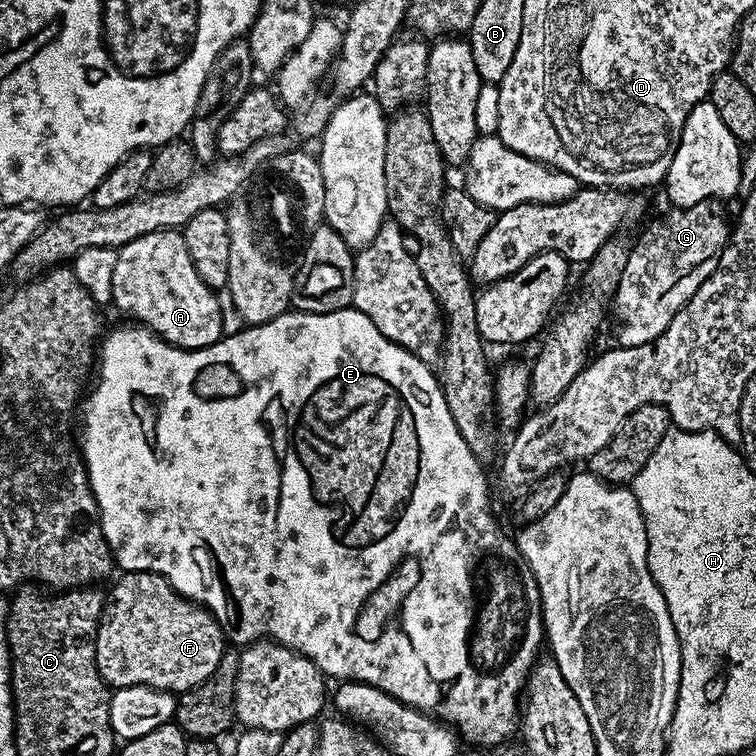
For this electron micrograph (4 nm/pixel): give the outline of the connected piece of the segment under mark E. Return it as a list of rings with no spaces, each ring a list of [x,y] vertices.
[[[351,306],[342,310],[334,310],[326,314],[310,314],[289,310],[282,313],[265,324],[245,326],[238,334],[233,336],[221,336],[218,342],[214,342],[205,348],[178,348],[174,344],[167,344],[161,340],[155,332],[135,323],[125,323],[125,328],[116,328],[108,337],[103,337],[98,348],[98,364],[100,360],[100,377],[96,380],[96,389],[88,396],[88,409],[84,412],[84,448],[82,447],[82,459],[85,468],[88,469],[88,481],[92,487],[94,498],[98,502],[100,511],[100,525],[102,534],[112,551],[112,559],[117,565],[121,564],[124,572],[156,572],[164,576],[170,582],[170,586],[186,599],[199,602],[213,616],[220,629],[229,641],[236,646],[247,646],[258,640],[274,640],[278,644],[285,644],[296,652],[301,652],[306,658],[313,660],[324,673],[325,677],[336,682],[355,682],[357,684],[369,684],[394,699],[401,700],[411,708],[417,708],[420,712],[426,712],[436,717],[437,720],[451,726],[461,737],[465,736],[472,746],[500,746],[512,736],[518,728],[518,704],[516,699],[521,699],[528,682],[528,675],[533,669],[534,661],[541,655],[540,644],[545,643],[544,613],[540,610],[540,591],[538,582],[532,577],[532,573],[526,570],[524,556],[521,554],[517,541],[512,540],[496,525],[496,516],[488,505],[488,480],[484,477],[485,465],[474,458],[470,452],[470,446],[458,434],[458,426],[454,426],[454,418],[450,414],[450,406],[446,406],[446,398],[440,389],[440,381],[437,373],[430,369],[429,361],[419,360],[413,352],[407,352],[402,346],[390,342],[370,322],[366,314],[362,314],[357,308]]]

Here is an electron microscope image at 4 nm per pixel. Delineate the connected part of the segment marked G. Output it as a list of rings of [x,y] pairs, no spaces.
[[[703,200],[689,208],[673,207],[672,212],[658,217],[640,237],[635,237],[614,297],[614,312],[616,308],[620,319],[619,347],[642,346],[658,339],[674,314],[714,274],[730,235],[730,220],[724,217],[724,208],[715,200]]]

